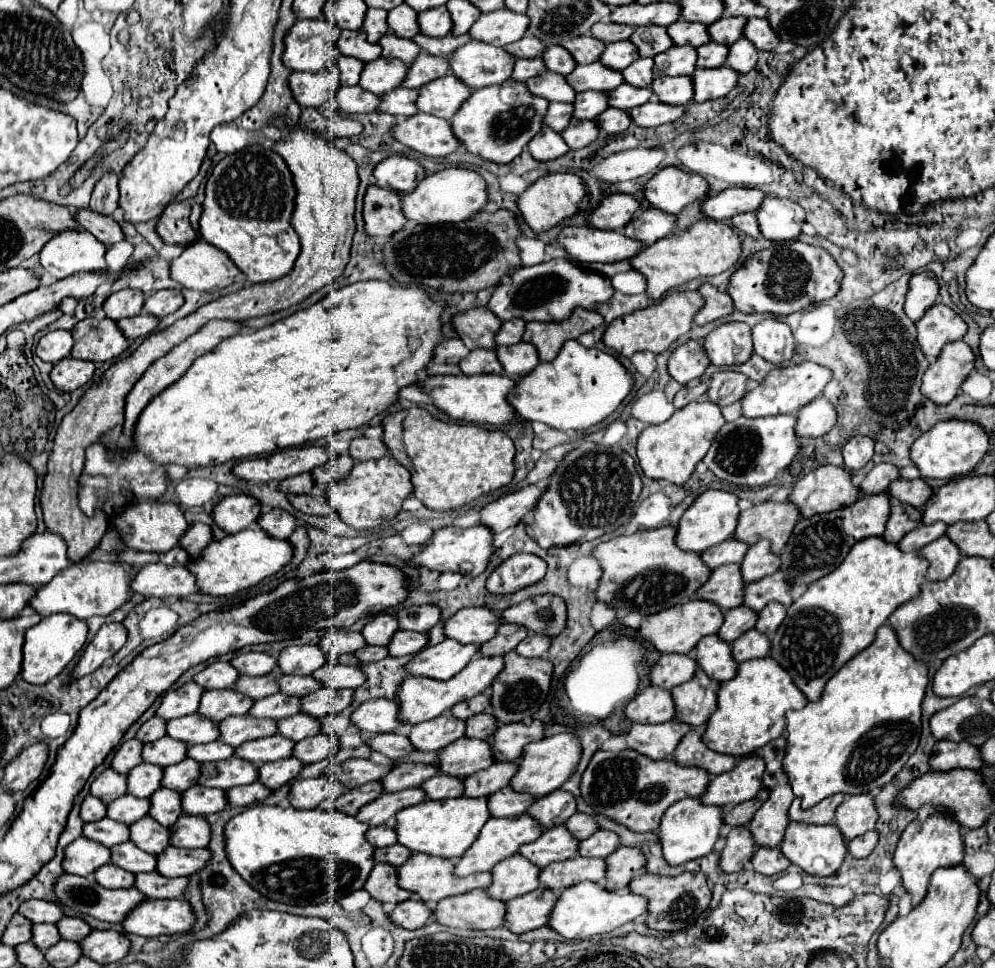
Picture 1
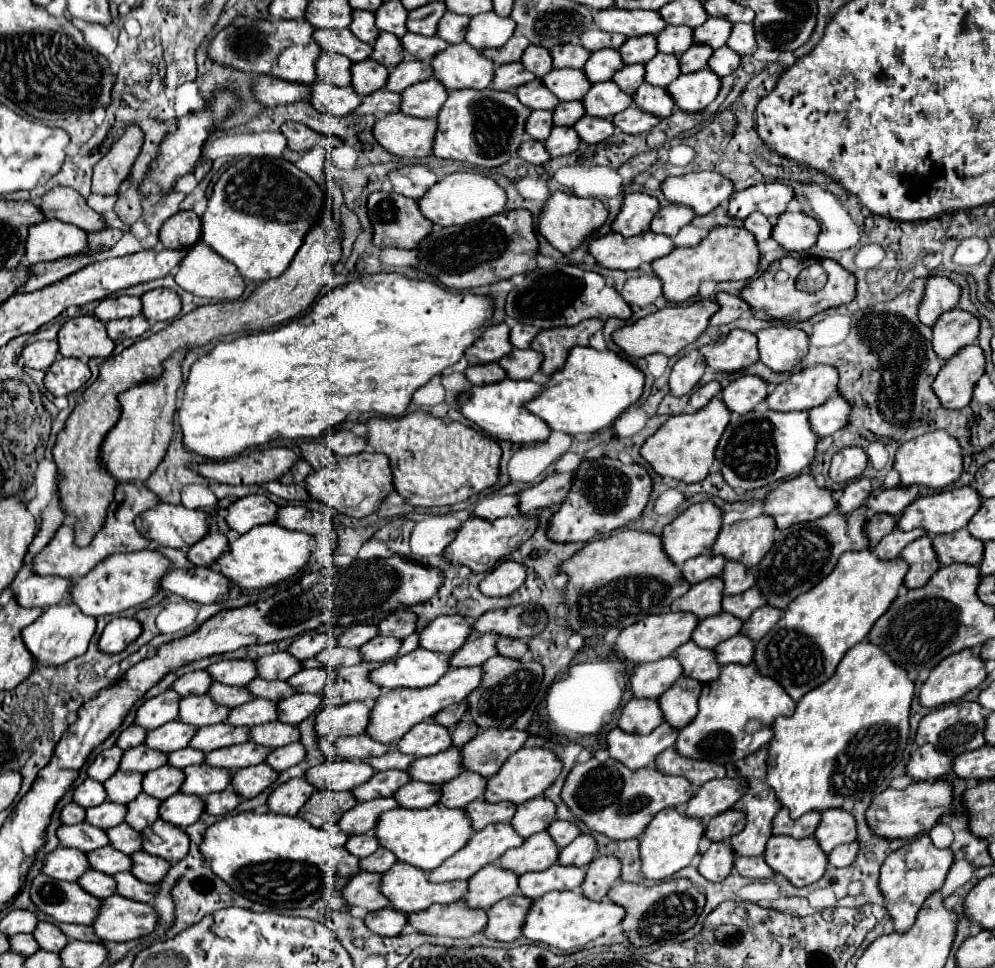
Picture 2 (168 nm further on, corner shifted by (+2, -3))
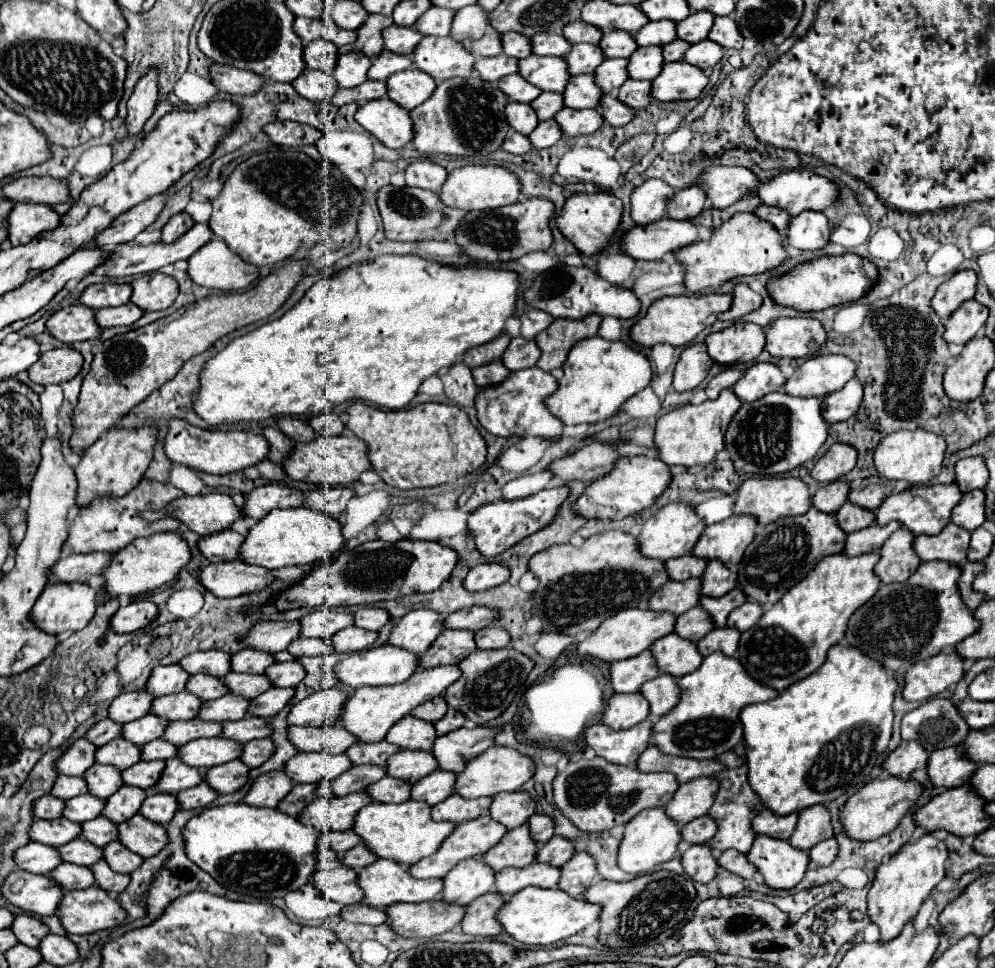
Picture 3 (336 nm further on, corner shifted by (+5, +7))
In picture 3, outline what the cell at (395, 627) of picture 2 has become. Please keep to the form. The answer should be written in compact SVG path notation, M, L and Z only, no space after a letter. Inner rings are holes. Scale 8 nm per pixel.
M361 608L353 614L353 618L355 618L357 628L365 628L365 630L373 630L373 632L377 632L379 628L383 628L389 622L389 614L381 608Z

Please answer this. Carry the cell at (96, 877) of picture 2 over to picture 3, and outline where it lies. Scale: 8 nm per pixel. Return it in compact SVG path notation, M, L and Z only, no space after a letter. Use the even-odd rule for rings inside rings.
M63 862L57 868L53 868L53 872L47 874L59 888L63 888L65 892L69 890L83 890L93 886L93 872L85 866L77 866L77 864L69 864Z

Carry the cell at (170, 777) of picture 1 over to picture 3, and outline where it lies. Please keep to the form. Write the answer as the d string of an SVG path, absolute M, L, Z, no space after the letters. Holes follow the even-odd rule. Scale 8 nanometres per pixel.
M141 760L141 762L133 764L131 768L121 770L121 778L123 778L123 784L149 790L161 778L163 768L165 768L165 762L161 762L161 760L157 760L157 762L143 762Z

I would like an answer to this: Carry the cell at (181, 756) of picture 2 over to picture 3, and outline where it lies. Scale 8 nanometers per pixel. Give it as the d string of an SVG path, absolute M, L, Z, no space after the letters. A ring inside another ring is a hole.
M153 740L141 746L141 760L169 760L177 754L177 746L165 740Z

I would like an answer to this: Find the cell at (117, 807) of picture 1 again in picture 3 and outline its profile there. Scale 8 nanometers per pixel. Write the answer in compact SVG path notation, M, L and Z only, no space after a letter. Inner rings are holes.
M85 794L85 796L77 796L73 800L65 800L63 816L67 820L73 820L73 822L81 824L85 820L97 818L101 814L103 806L105 806L105 800L99 800L99 798L91 796L91 794ZM69 816L73 816L73 818L69 818Z

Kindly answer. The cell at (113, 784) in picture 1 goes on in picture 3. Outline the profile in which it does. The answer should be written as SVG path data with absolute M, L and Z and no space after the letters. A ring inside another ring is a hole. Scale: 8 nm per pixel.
M57 776L51 788L51 796L61 798L61 800L69 800L73 796L79 794L87 794L87 784L83 778L75 778L75 776Z

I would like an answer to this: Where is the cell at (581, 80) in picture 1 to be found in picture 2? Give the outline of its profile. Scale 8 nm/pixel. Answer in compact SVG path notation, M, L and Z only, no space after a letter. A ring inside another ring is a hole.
M552 70L542 78L544 86L548 86L560 100L582 100L592 84L584 70Z

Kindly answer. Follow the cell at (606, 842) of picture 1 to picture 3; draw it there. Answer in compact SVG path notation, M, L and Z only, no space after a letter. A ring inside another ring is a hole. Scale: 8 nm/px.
M553 836L547 844L543 844L537 850L535 862L543 862L543 864L553 864L553 866L563 866L571 856L573 856L573 842L569 842L567 838L561 836Z

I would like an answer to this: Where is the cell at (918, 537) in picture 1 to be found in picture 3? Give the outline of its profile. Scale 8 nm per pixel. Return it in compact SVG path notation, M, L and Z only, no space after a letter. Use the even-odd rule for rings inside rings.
M889 522L887 526L877 526L877 524L871 524L863 530L857 530L857 532L851 532L847 538L845 538L845 552L847 556L857 556L857 554L867 554L867 552L877 552L883 542L899 528L901 524L897 522Z

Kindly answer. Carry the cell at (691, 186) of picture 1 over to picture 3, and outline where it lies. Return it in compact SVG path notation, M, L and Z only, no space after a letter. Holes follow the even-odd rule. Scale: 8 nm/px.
M715 166L707 168L699 184L705 188L707 198L715 208L729 208L731 204L753 194L759 186L759 178L749 168Z

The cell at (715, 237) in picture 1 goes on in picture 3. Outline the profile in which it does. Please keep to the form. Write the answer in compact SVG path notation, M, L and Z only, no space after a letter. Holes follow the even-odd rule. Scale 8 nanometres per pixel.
M735 214L731 220L723 222L721 228L713 230L711 240L699 240L693 246L685 246L677 252L677 260L685 268L685 288L699 294L711 288L719 288L721 284L739 276L755 276L767 270L775 270L787 258L783 240L785 236L759 216Z

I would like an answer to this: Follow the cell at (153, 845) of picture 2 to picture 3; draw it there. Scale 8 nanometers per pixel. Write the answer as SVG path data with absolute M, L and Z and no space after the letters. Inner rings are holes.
M135 814L133 818L117 824L119 842L141 858L155 856L167 844L167 832L161 824L153 824L143 816Z

